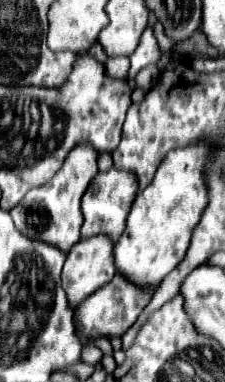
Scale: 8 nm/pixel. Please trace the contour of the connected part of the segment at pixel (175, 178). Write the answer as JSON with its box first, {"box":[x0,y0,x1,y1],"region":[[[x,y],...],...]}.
{"box":[115,144,207,290],"region":[[[201,144],[171,150],[155,172],[153,182],[137,194],[127,228],[115,244],[115,268],[131,284],[141,290],[155,290],[161,280],[183,260],[189,248],[191,228],[199,222],[203,208],[207,206],[205,182],[203,182],[205,148]]]}

